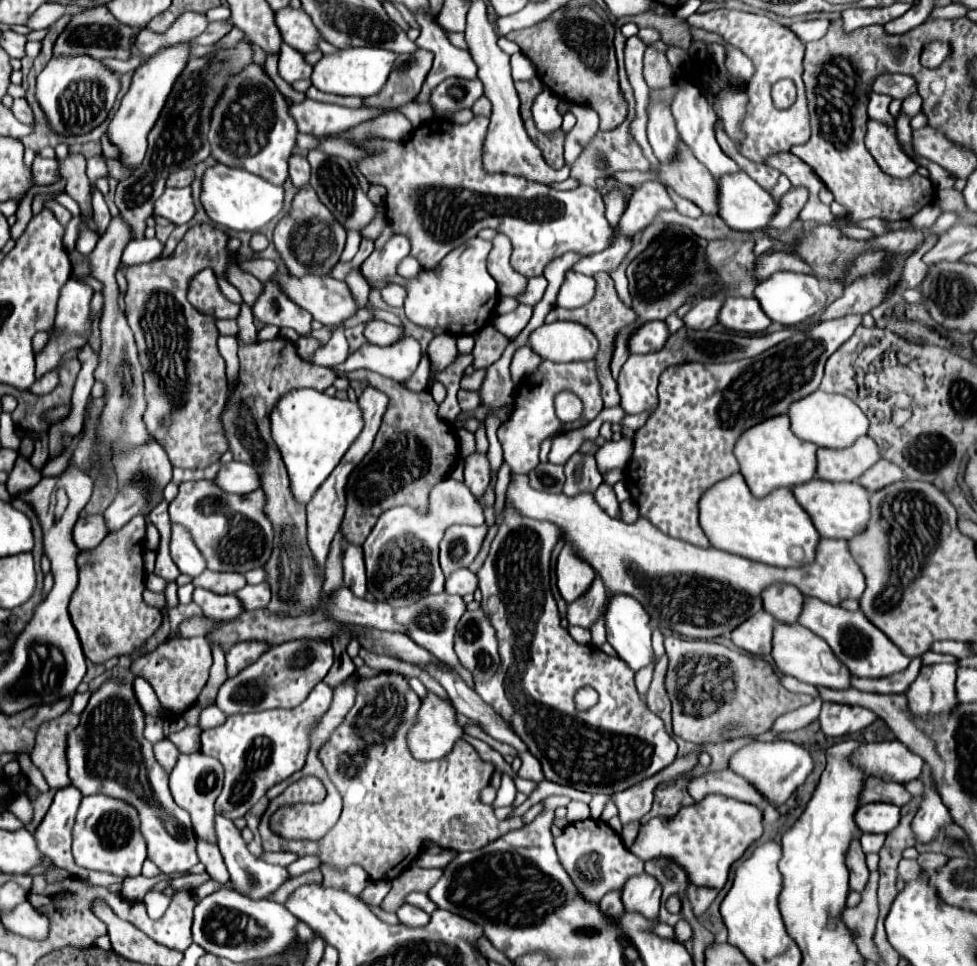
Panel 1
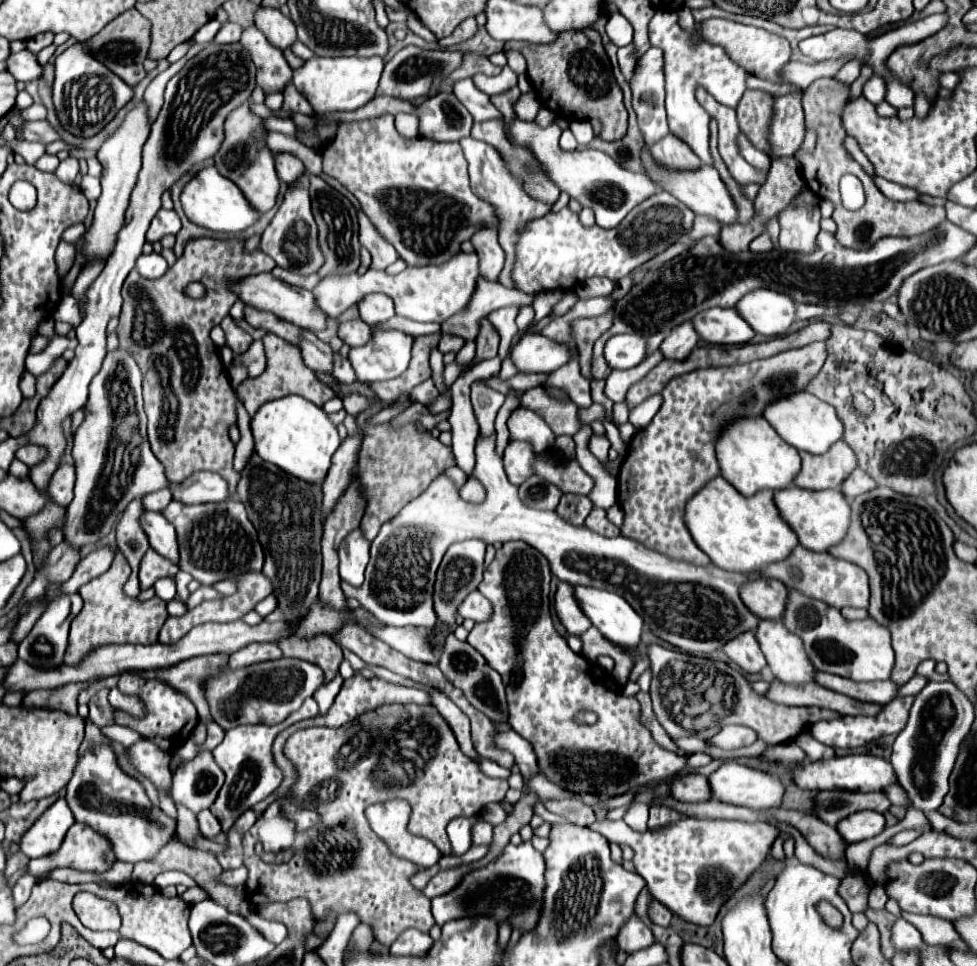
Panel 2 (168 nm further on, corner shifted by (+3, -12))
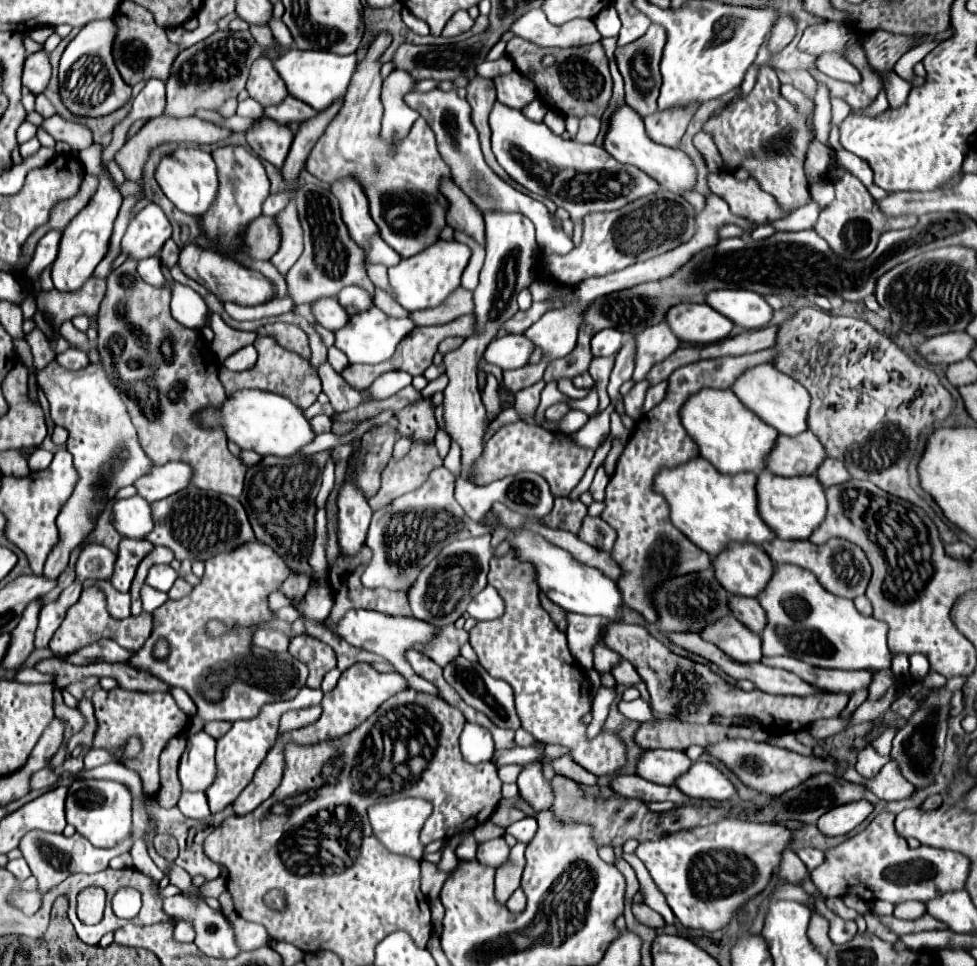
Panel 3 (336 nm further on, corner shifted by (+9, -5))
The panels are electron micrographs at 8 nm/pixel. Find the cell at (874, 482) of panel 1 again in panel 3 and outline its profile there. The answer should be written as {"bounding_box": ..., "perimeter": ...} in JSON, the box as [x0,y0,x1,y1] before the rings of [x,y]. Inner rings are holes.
{"bounding_box":[816,459,850,487],"perimeter":[[[826,459],[822,463],[822,467],[818,467],[816,471],[818,481],[822,483],[822,487],[832,487],[838,483],[844,483],[850,479],[850,473],[846,471],[846,467],[842,463],[838,463],[836,459]]]}

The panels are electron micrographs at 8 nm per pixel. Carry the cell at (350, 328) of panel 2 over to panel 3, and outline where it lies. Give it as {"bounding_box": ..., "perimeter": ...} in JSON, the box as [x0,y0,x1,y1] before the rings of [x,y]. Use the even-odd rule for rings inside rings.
{"bounding_box":[312,297,348,331],"perimeter":[[[320,297],[312,303],[312,315],[322,327],[336,331],[348,323],[348,313],[340,307],[336,297]]]}

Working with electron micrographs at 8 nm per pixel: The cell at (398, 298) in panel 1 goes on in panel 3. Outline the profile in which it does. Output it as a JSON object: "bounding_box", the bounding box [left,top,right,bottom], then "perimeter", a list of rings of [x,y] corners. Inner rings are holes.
{"bounding_box":[336,287,372,315],"perimeter":[[[344,287],[336,299],[338,303],[342,303],[348,315],[354,315],[354,313],[360,313],[372,307],[372,297],[360,287]]]}

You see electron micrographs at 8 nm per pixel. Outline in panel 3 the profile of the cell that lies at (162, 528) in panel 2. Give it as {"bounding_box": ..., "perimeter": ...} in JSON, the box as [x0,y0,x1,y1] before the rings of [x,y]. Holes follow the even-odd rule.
{"bounding_box":[112,495,154,539],"perimeter":[[[140,495],[114,501],[112,525],[124,537],[140,539],[140,537],[148,535],[154,527],[150,505]]]}

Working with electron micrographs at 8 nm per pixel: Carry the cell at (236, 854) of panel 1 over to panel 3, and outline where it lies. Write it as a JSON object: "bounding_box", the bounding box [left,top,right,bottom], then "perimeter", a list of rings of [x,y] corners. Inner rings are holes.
{"bounding_box":[178,791,210,819],"perimeter":[[[184,791],[180,801],[178,801],[178,809],[188,815],[190,819],[206,819],[210,817],[210,809],[208,809],[208,801],[206,795],[196,791],[196,793],[188,793]]]}

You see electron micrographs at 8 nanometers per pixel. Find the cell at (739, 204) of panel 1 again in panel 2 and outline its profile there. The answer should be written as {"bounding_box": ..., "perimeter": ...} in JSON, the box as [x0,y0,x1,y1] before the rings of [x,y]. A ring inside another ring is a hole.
{"bounding_box":[644,150,738,226],"perimeter":[[[646,150],[646,154],[644,154],[644,166],[646,166],[648,176],[650,176],[662,190],[666,190],[666,192],[670,192],[672,196],[676,196],[676,198],[678,198],[680,202],[684,202],[694,214],[698,214],[698,216],[708,216],[708,218],[720,222],[722,226],[730,226],[730,224],[736,224],[736,222],[738,222],[738,206],[736,206],[734,198],[730,196],[730,192],[728,192],[726,184],[722,182],[722,178],[720,178],[720,174],[718,174],[716,168],[702,166],[702,168],[698,168],[698,170],[694,170],[694,172],[684,172],[684,174],[678,172],[678,174],[676,174],[674,170],[662,170],[662,166],[658,166],[658,164],[652,160],[652,156],[650,156],[648,150]]]}

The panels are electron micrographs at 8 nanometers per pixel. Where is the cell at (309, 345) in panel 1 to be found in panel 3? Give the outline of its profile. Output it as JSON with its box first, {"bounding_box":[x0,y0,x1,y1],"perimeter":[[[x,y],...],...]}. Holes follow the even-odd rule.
{"bounding_box":[368,443,442,511],"perimeter":[[[414,443],[410,447],[410,453],[402,461],[390,459],[386,469],[382,471],[382,487],[380,491],[368,501],[370,507],[376,511],[384,505],[388,505],[392,499],[416,491],[426,477],[430,475],[432,469],[440,467],[442,459],[438,457],[436,445],[422,445]]]}

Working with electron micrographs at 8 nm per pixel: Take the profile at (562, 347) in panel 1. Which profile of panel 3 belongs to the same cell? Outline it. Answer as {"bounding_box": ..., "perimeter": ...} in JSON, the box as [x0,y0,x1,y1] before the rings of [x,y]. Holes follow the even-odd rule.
{"bounding_box":[484,335,534,371],"perimeter":[[[504,335],[496,337],[484,351],[484,359],[490,365],[500,367],[502,371],[506,369],[518,369],[528,365],[530,353],[534,349],[534,343],[526,339],[524,335]]]}

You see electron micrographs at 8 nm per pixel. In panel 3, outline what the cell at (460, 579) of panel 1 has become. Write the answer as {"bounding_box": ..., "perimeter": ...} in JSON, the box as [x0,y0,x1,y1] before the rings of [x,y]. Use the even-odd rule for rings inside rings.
{"bounding_box":[468,585,504,621],"perimeter":[[[488,585],[484,591],[480,591],[468,605],[468,615],[478,621],[490,621],[498,619],[504,613],[504,599],[498,595],[498,591]]]}

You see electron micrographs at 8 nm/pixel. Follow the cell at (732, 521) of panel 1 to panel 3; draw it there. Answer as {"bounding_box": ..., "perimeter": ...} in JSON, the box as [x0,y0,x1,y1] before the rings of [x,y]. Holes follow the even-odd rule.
{"bounding_box":[654,457,776,557],"perimeter":[[[694,457],[674,469],[664,467],[654,477],[654,493],[660,493],[666,499],[674,527],[710,557],[718,555],[732,541],[762,545],[776,537],[758,515],[756,475],[752,471],[744,471],[742,475],[722,475],[706,459]]]}

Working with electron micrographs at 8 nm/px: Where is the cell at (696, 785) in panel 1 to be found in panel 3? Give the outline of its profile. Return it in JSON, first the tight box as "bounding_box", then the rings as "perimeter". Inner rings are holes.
{"bounding_box":[636,749,692,785],"perimeter":[[[648,749],[638,757],[636,775],[658,785],[674,785],[678,775],[690,769],[692,761],[684,751],[670,749]]]}

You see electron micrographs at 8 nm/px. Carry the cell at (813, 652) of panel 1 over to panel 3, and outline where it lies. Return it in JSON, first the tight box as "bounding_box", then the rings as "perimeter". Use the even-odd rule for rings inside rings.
{"bounding_box":[730,595,766,633],"perimeter":[[[738,595],[730,597],[730,613],[744,623],[746,627],[750,627],[756,633],[762,633],[762,629],[766,627],[766,615],[758,603],[758,599],[742,599]]]}

